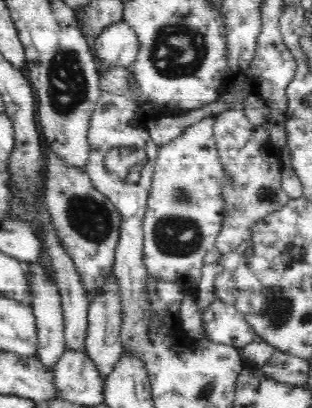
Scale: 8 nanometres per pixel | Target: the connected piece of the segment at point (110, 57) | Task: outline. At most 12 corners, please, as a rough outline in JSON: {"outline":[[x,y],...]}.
{"outline":[[123,20],[106,26],[95,42],[99,76],[131,67],[140,52]]}

